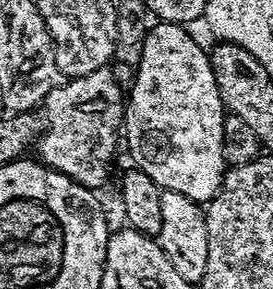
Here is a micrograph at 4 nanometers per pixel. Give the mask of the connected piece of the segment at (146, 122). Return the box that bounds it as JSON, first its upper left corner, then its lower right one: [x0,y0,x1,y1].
[123,23,227,203]

